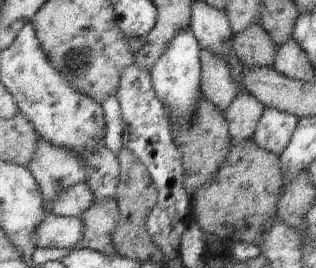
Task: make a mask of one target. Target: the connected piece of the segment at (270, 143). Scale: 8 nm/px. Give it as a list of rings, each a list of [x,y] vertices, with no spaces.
[[[265,108],[252,140],[265,151],[279,156],[287,147],[298,124],[299,117],[291,113]]]

